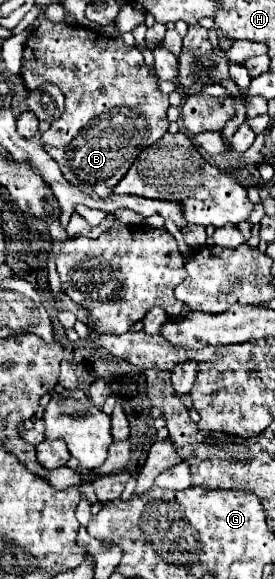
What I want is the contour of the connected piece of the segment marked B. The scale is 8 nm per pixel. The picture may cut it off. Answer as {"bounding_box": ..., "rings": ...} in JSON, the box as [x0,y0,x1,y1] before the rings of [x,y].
{"bounding_box":[20,16,168,196],"rings":[[[40,16],[36,30],[28,36],[24,44],[20,76],[28,90],[35,90],[43,83],[48,83],[56,84],[64,92],[64,116],[52,122],[50,130],[40,136],[40,142],[44,150],[58,162],[66,180],[86,192],[108,196],[118,184],[118,180],[126,176],[138,154],[168,132],[168,96],[160,92],[158,80],[148,70],[142,52],[134,46],[128,46],[122,38],[108,38],[102,32],[86,30],[80,26],[54,24]]]}

